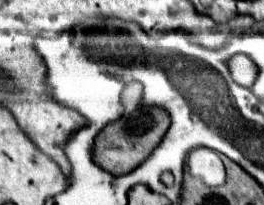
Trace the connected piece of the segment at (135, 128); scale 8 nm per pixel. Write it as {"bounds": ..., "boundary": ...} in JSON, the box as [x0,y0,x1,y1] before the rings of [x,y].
{"bounds":[94,107,170,175],"boundary":[[[142,107],[142,109],[136,109],[134,113],[122,117],[120,121],[110,123],[96,137],[96,145],[94,145],[96,163],[100,167],[104,167],[106,171],[110,171],[112,175],[124,175],[124,173],[132,171],[160,143],[160,139],[164,137],[168,125],[170,125],[170,119],[168,119],[168,113],[164,109],[158,109],[158,107]]]}

